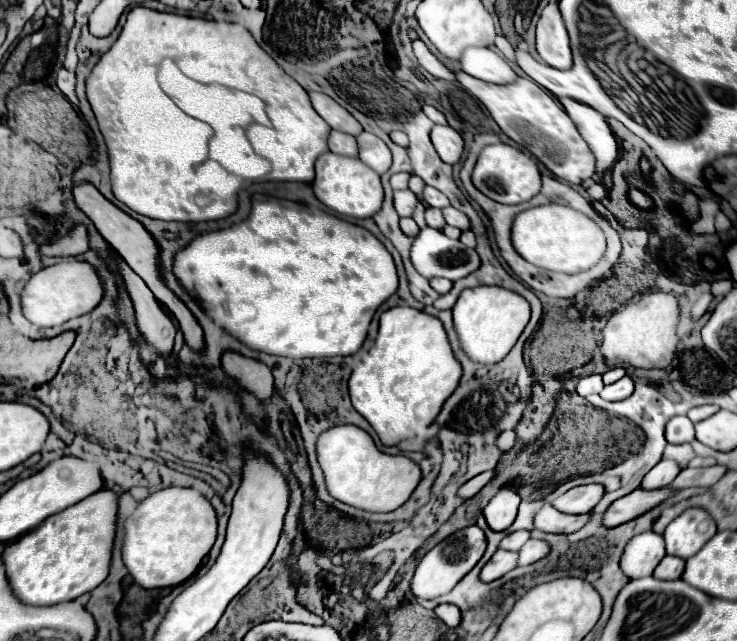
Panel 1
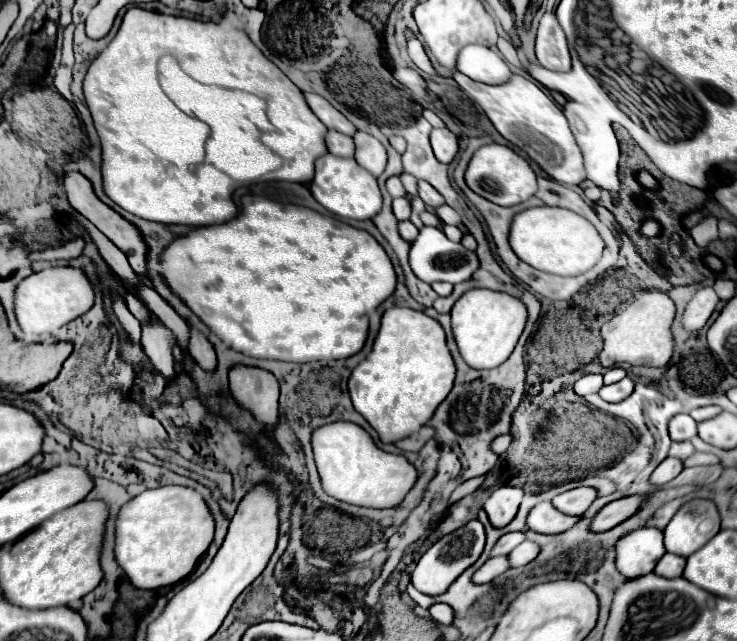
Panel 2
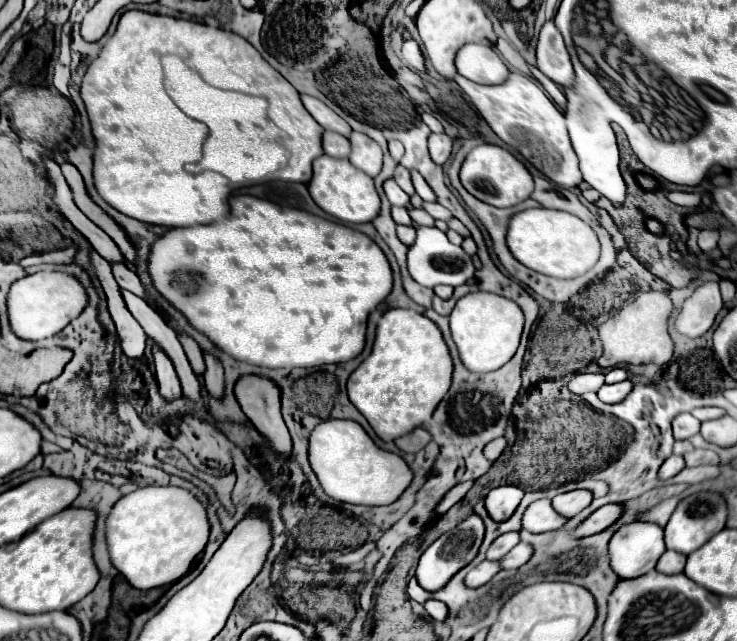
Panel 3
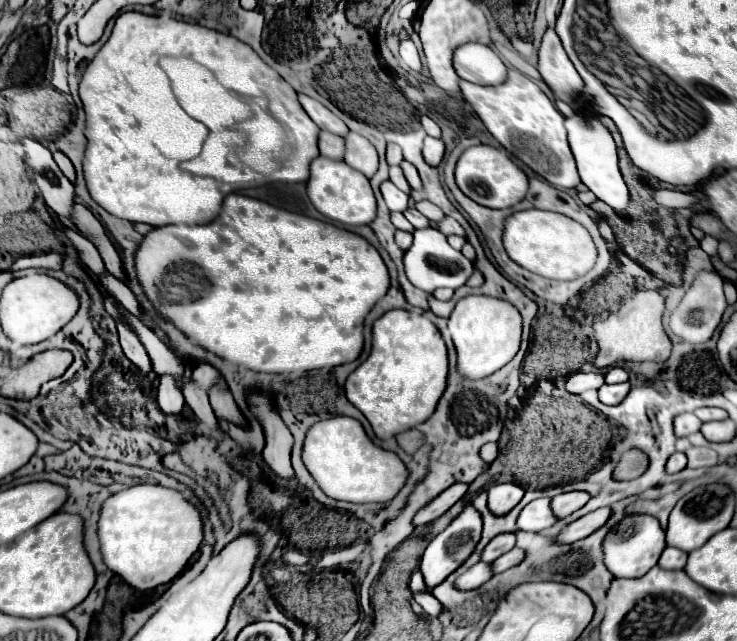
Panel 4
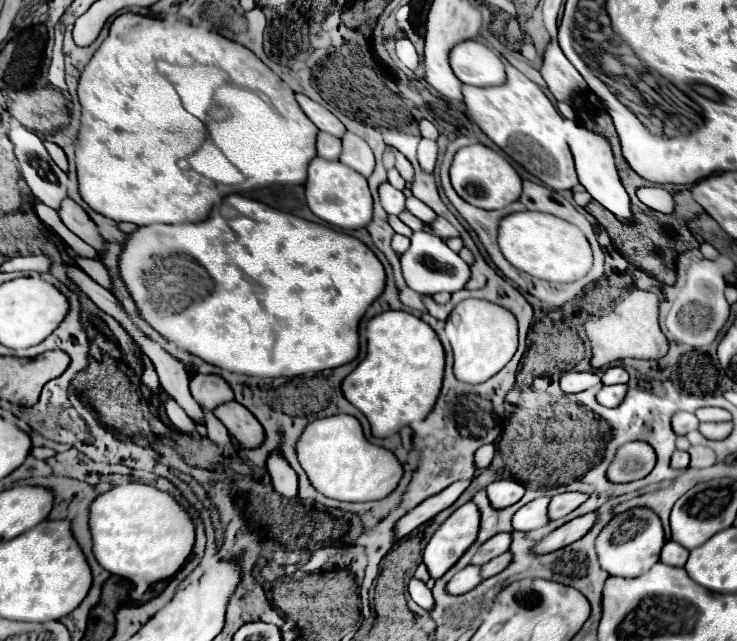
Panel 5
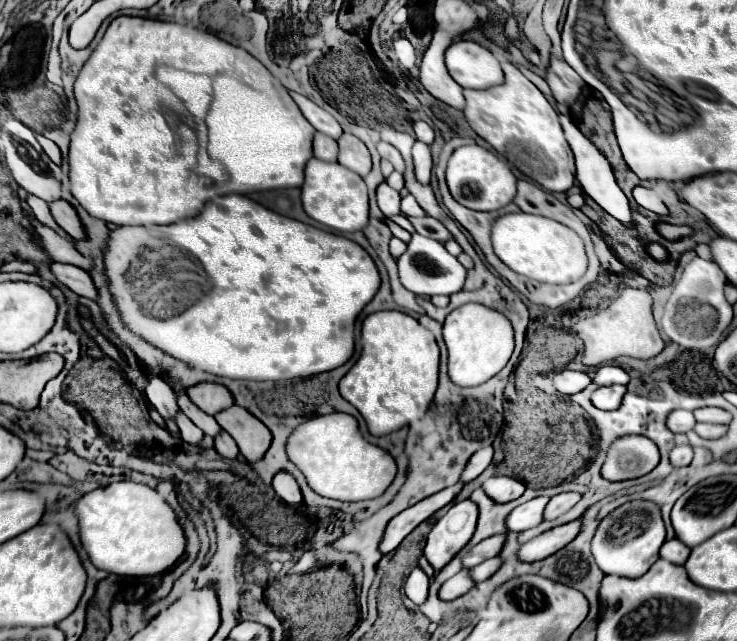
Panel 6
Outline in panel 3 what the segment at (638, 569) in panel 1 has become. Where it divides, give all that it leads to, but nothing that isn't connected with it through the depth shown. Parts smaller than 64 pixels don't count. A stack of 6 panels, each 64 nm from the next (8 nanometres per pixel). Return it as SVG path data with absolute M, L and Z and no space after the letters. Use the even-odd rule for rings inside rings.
M642 520L624 524L608 544L610 566L620 578L638 578L650 572L664 550L664 530Z

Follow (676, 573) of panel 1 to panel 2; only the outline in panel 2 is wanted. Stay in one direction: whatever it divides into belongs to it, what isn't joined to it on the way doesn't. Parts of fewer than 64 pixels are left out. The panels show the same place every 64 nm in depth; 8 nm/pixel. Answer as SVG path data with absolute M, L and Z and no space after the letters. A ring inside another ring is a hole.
M666 552L666 554L660 558L660 562L656 564L654 572L656 572L658 576L664 576L664 578L676 578L676 576L682 576L684 566L686 566L686 558Z

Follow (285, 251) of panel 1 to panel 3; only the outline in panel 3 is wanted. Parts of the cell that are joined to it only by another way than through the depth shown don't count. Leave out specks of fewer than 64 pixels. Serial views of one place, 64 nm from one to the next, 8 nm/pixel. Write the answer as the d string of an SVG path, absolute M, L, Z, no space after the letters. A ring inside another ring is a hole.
M232 196L230 198L230 216L218 224L206 226L190 226L190 228L172 228L164 232L148 252L148 274L152 278L154 288L178 310L184 318L202 332L214 346L222 352L232 356L234 360L248 362L252 366L266 366L266 368L312 368L312 366L326 366L326 364L340 364L356 358L364 348L366 336L366 320L368 314L390 294L392 290L392 270L384 256L384 252L362 232L346 228L342 224L334 224L326 218L308 214L304 210L294 208L280 208L268 200L254 198L254 196ZM184 272L192 272L196 276L196 292L188 296L188 292L180 292L176 288L176 276L184 276Z

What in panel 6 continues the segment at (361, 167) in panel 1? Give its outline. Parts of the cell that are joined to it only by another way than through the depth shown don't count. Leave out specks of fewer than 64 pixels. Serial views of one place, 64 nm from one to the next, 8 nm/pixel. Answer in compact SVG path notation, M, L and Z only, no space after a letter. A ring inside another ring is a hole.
M310 158L306 164L306 178L302 184L300 200L302 200L304 212L312 220L316 220L316 222L320 222L332 230L358 232L368 224L366 184L356 172L344 168L338 162L324 162L324 160Z

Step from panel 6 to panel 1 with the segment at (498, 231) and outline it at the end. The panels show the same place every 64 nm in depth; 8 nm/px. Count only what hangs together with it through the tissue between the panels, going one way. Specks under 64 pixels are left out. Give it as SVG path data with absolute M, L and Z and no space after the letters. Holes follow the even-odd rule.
M546 204L520 212L512 226L512 244L530 264L562 274L590 270L606 250L606 238L594 220L578 210L558 204Z

